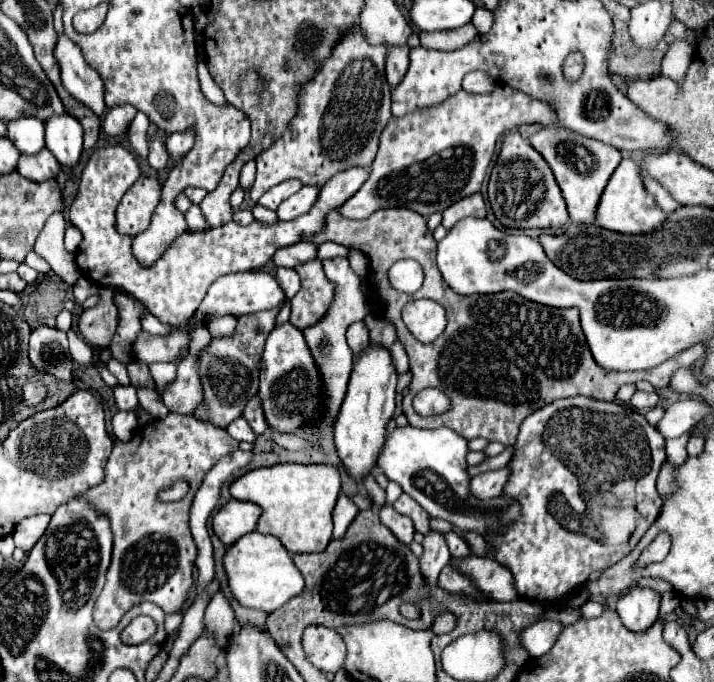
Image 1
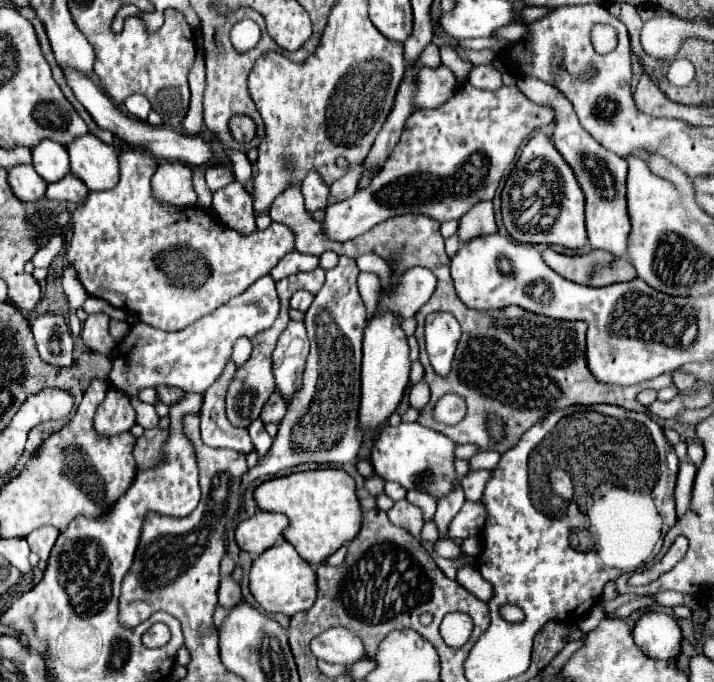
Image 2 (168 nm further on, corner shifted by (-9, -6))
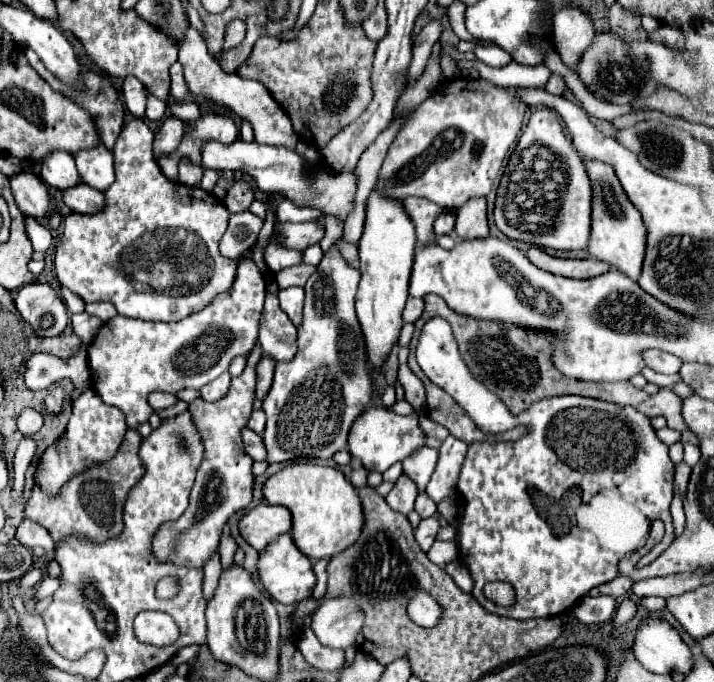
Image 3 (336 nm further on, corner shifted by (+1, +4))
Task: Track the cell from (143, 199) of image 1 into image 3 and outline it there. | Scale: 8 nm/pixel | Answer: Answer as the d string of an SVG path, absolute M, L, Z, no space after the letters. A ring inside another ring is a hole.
M166 116L154 138L154 154L160 156L160 152L172 152L172 148L180 144L182 134L184 134L184 120L176 116Z

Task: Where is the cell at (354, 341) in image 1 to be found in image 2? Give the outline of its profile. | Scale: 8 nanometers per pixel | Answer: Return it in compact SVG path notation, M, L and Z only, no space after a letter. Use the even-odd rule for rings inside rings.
M360 272L360 276L358 276L358 290L360 290L360 296L362 296L364 306L366 306L366 324L370 324L370 320L376 314L378 300L382 296L382 282L372 272Z

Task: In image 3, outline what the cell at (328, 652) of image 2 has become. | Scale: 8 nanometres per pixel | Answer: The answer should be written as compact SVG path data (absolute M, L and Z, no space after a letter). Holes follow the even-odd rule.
M338 596L324 600L312 616L312 630L330 648L350 648L364 624L364 612L354 598Z

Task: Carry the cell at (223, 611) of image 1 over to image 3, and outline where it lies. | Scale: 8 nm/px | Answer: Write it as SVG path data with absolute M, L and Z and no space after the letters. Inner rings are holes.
M222 534L220 538L220 546L218 546L218 552L222 556L222 568L228 568L232 566L232 558L234 558L234 552L236 552L236 542L230 534Z

